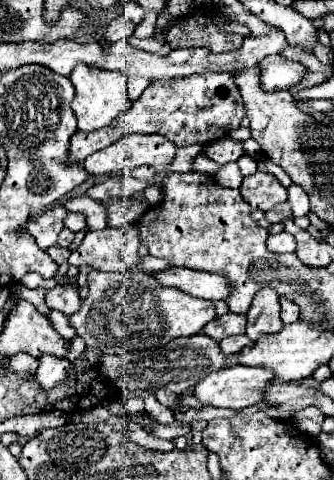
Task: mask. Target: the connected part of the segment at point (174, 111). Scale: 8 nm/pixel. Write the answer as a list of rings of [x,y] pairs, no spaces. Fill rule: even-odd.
[[[194,73],[188,77],[174,77],[174,79],[152,79],[142,97],[112,125],[102,131],[76,131],[70,137],[70,161],[82,163],[88,155],[108,147],[116,139],[126,133],[142,133],[142,135],[162,135],[172,141],[176,147],[188,145],[208,145],[218,137],[240,129],[240,119],[246,115],[238,85],[234,83],[234,75],[230,73]]]

